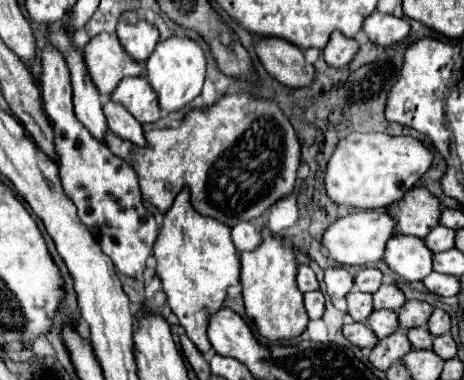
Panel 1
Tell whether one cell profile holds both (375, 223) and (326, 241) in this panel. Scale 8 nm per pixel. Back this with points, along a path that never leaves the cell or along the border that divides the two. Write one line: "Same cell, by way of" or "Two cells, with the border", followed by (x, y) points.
Same cell, by way of (351, 234)

